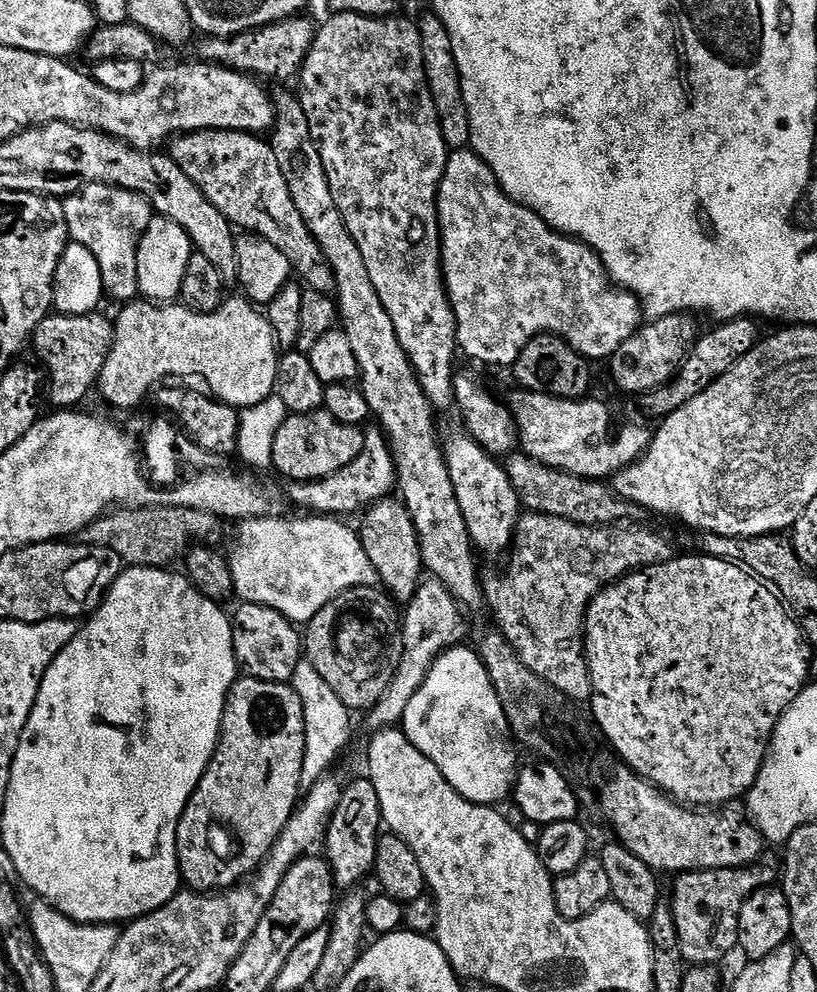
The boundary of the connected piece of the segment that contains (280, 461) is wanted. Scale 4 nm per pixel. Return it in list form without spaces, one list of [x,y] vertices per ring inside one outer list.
[[[326,411],[289,414],[278,430],[278,438],[274,438],[272,468],[292,482],[321,480],[342,470],[342,466],[350,466],[362,454],[363,445],[364,432],[360,428],[346,426]]]

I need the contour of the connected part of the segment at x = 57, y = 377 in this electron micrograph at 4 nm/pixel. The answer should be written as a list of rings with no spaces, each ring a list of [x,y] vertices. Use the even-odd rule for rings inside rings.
[[[100,312],[84,316],[48,315],[33,332],[32,344],[41,360],[48,366],[50,400],[60,410],[72,410],[87,398],[99,383],[106,358],[112,349],[114,334],[113,321],[107,320]]]

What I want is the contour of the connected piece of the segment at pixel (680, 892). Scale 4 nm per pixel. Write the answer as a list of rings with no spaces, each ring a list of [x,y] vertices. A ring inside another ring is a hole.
[[[757,862],[746,868],[705,868],[699,872],[686,872],[675,877],[670,907],[678,930],[680,949],[689,965],[719,965],[723,956],[737,951],[738,914],[740,908],[759,888],[775,885],[778,868]]]

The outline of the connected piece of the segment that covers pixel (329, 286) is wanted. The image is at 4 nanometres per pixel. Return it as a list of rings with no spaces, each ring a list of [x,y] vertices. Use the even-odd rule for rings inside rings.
[[[202,130],[201,132],[185,132],[182,136],[177,136],[171,141],[170,155],[182,170],[226,214],[226,218],[237,229],[243,230],[248,234],[255,234],[266,238],[266,242],[274,242],[282,254],[290,262],[293,273],[307,287],[314,290],[322,290],[322,294],[332,296],[336,291],[336,278],[326,254],[322,252],[322,246],[314,240],[314,234],[310,234],[310,226],[298,214],[298,206],[294,206],[294,198],[290,198],[290,186],[282,174],[282,166],[278,166],[278,158],[274,154],[271,143],[267,139],[250,132],[235,132],[234,130]]]

